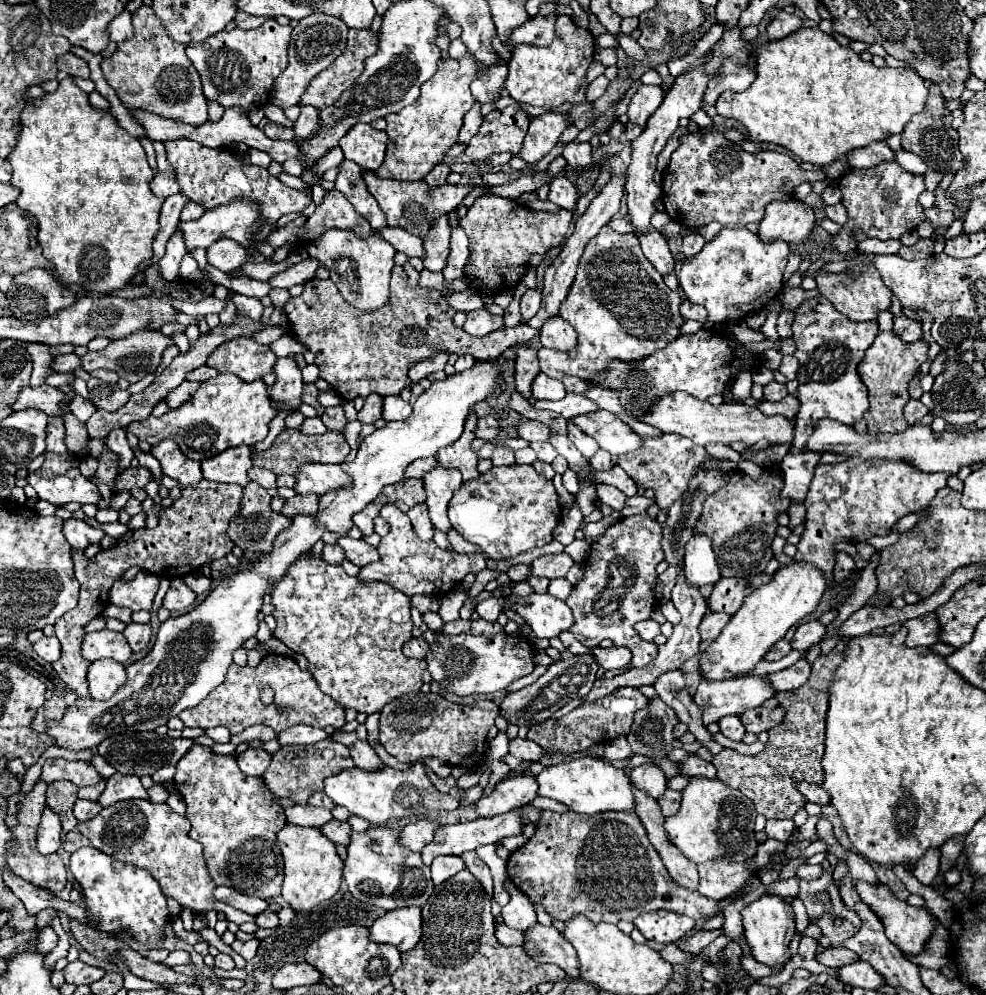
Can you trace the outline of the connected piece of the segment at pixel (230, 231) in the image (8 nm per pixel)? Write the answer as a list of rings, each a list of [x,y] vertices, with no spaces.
[[[239,197],[239,199],[231,201],[231,203],[225,203],[223,207],[213,207],[211,211],[205,211],[205,215],[201,219],[179,223],[179,229],[183,231],[187,251],[191,251],[195,247],[207,249],[211,243],[215,243],[217,239],[223,239],[223,237],[239,241],[243,247],[247,247],[247,245],[251,245],[253,237],[261,231],[261,221],[263,221],[263,217],[259,213],[257,203],[251,203],[249,199]]]

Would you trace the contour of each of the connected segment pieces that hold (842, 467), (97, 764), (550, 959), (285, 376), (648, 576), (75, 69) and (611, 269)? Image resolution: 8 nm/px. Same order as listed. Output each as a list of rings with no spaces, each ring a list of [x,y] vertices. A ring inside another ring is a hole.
[[[847,459],[843,463],[817,465],[805,503],[805,531],[797,543],[797,553],[793,559],[799,563],[817,565],[823,571],[827,585],[833,587],[837,543],[857,545],[867,543],[867,539],[873,535],[889,535],[901,517],[927,509],[935,493],[947,485],[947,477],[947,473],[919,473],[919,469],[911,465],[907,467],[901,461]]]
[[[95,755],[95,757],[91,759],[91,765],[97,769],[97,773],[99,773],[103,779],[107,779],[107,777],[111,777],[111,775],[115,773],[115,769],[113,769],[101,755]]]
[[[539,923],[525,933],[525,949],[539,963],[559,965],[571,979],[579,979],[579,959],[575,949],[563,939],[555,927],[541,927]]]
[[[279,357],[273,367],[277,381],[271,387],[271,399],[273,401],[285,401],[285,409],[297,411],[297,405],[301,403],[301,391],[303,391],[303,379],[301,369],[297,367],[293,357]]]
[[[647,513],[625,517],[611,525],[605,535],[591,547],[583,579],[571,589],[565,603],[571,607],[575,625],[573,635],[587,647],[597,647],[603,639],[631,649],[633,667],[645,667],[657,655],[657,645],[643,641],[633,625],[647,619],[647,611],[657,605],[655,567],[663,561],[661,525]]]
[[[73,53],[61,55],[61,57],[57,59],[57,65],[61,65],[71,77],[89,77],[89,67],[87,67],[87,63],[85,63],[81,57],[73,55]]]
[[[605,225],[585,247],[575,281],[559,315],[579,333],[577,349],[567,353],[565,369],[569,373],[549,373],[549,361],[539,361],[541,371],[549,377],[577,375],[593,381],[611,359],[637,361],[645,355],[663,349],[679,337],[679,327],[685,323],[679,313],[681,297],[671,291],[655,267],[645,259],[635,233],[615,233]]]

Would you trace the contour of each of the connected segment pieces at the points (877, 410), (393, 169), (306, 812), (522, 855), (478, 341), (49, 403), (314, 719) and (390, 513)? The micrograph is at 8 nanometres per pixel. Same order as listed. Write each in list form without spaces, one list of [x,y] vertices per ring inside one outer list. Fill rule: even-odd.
[[[893,331],[879,333],[869,351],[865,353],[863,361],[859,363],[857,371],[863,383],[869,389],[869,411],[863,415],[867,421],[869,433],[897,433],[907,429],[907,421],[903,419],[903,407],[909,401],[909,383],[915,379],[923,361],[927,361],[927,341],[919,339],[917,343],[903,343],[895,337]]]
[[[471,55],[465,59],[441,59],[437,73],[421,85],[421,95],[415,103],[407,105],[399,113],[387,115],[387,155],[383,167],[375,175],[397,181],[419,181],[437,163],[443,161],[447,151],[457,143],[463,115],[471,109],[475,99],[471,97],[469,83],[475,79],[479,65]]]
[[[293,805],[293,807],[285,809],[285,817],[287,817],[287,821],[297,823],[297,825],[323,825],[329,821],[329,811],[323,807]]]
[[[543,811],[535,835],[521,849],[511,853],[507,861],[507,875],[533,903],[541,905],[553,919],[561,921],[573,919],[575,915],[585,915],[593,923],[617,923],[633,921],[637,915],[657,909],[685,913],[695,921],[717,915],[715,901],[703,897],[701,893],[691,893],[671,879],[669,871],[659,859],[659,853],[647,839],[641,819],[633,813],[607,811],[599,815],[579,815],[575,811]]]
[[[393,267],[391,295],[387,305],[377,311],[361,313],[343,301],[331,279],[311,279],[299,297],[291,297],[283,307],[291,333],[315,353],[315,365],[321,369],[321,377],[339,393],[351,401],[355,397],[367,397],[379,393],[381,397],[399,395],[403,388],[415,384],[407,376],[411,365],[431,357],[433,351],[443,349],[447,353],[469,353],[475,359],[497,359],[503,351],[529,343],[539,335],[527,323],[513,329],[503,327],[485,337],[471,337],[463,329],[453,325],[453,307],[449,307],[439,291],[411,289],[403,267]]]
[[[41,385],[41,387],[25,387],[19,393],[19,399],[13,403],[15,411],[21,409],[39,409],[45,411],[51,417],[61,417],[63,419],[63,409],[59,407],[59,403],[65,399],[65,393],[59,391],[57,387],[49,387],[49,385]]]
[[[269,653],[263,657],[263,661],[257,667],[249,667],[249,665],[239,667],[233,663],[225,675],[225,681],[215,691],[211,691],[211,695],[207,695],[207,699],[203,699],[199,707],[193,707],[191,711],[183,711],[179,719],[185,723],[185,727],[207,729],[207,727],[223,725],[231,731],[231,735],[241,733],[249,725],[263,723],[269,725],[279,735],[281,731],[299,723],[321,727],[321,729],[327,725],[341,729],[345,725],[345,709],[339,703],[335,703],[329,695],[325,695],[317,687],[313,675],[309,671],[303,671],[295,659]],[[263,687],[271,687],[275,691],[275,699],[271,705],[265,705],[259,697]]]
[[[383,505],[379,515],[389,523],[389,533],[381,539],[377,551],[381,561],[361,567],[361,581],[383,581],[391,587],[403,591],[405,595],[443,595],[449,589],[457,587],[469,573],[477,573],[487,567],[487,561],[481,555],[459,555],[455,551],[443,551],[433,541],[421,541],[415,537],[411,529],[411,521],[407,513],[399,511],[395,505]]]

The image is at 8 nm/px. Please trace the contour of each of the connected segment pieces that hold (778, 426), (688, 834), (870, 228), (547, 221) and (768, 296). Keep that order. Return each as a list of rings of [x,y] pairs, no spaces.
[[[673,393],[665,395],[651,407],[647,415],[643,415],[645,423],[661,429],[663,433],[677,433],[681,437],[691,439],[697,445],[707,445],[707,443],[723,443],[731,445],[735,441],[753,445],[759,441],[769,441],[773,443],[791,443],[793,441],[793,421],[783,417],[783,415],[763,415],[757,407],[749,407],[745,403],[721,403],[721,405],[711,405],[709,401],[697,401],[695,397],[687,393]]]
[[[693,777],[691,783],[683,789],[683,801],[677,815],[665,819],[665,833],[687,859],[693,863],[731,859],[737,851],[737,861],[755,857],[757,839],[755,839],[755,807],[751,799],[743,797],[737,789],[723,785],[719,779]]]
[[[881,163],[871,169],[851,169],[839,181],[841,189],[841,203],[847,209],[847,223],[833,235],[831,247],[841,253],[849,255],[857,249],[855,231],[861,229],[867,237],[877,239],[899,239],[903,233],[913,231],[921,221],[925,221],[923,207],[919,205],[917,197],[925,191],[923,177],[907,173],[899,167],[899,163]]]
[[[483,195],[475,199],[467,215],[461,219],[471,249],[471,265],[467,267],[467,277],[481,287],[481,293],[487,295],[515,289],[527,269],[529,255],[547,253],[549,249],[559,247],[567,235],[571,219],[573,213],[563,209],[559,209],[557,213],[531,211],[521,207],[513,199],[503,199],[495,195]]]
[[[723,227],[713,241],[705,243],[699,255],[685,259],[677,279],[685,297],[707,309],[711,323],[729,323],[765,309],[779,295],[787,259],[789,245],[783,241],[763,243],[747,227]]]

